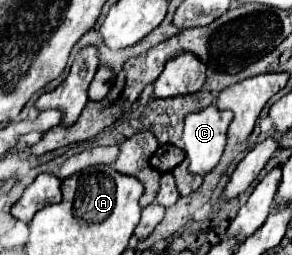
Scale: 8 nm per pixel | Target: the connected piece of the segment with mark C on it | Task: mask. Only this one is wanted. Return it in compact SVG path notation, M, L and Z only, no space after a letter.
M216 105L186 117L180 147L190 163L188 171L192 175L206 175L218 165L226 145L226 131L230 121L232 113L220 111Z

